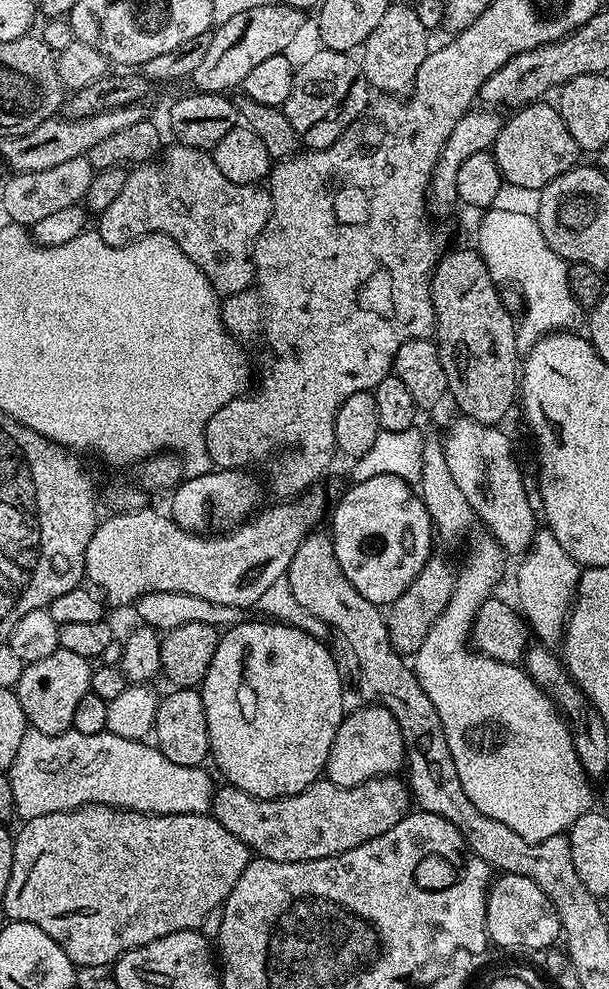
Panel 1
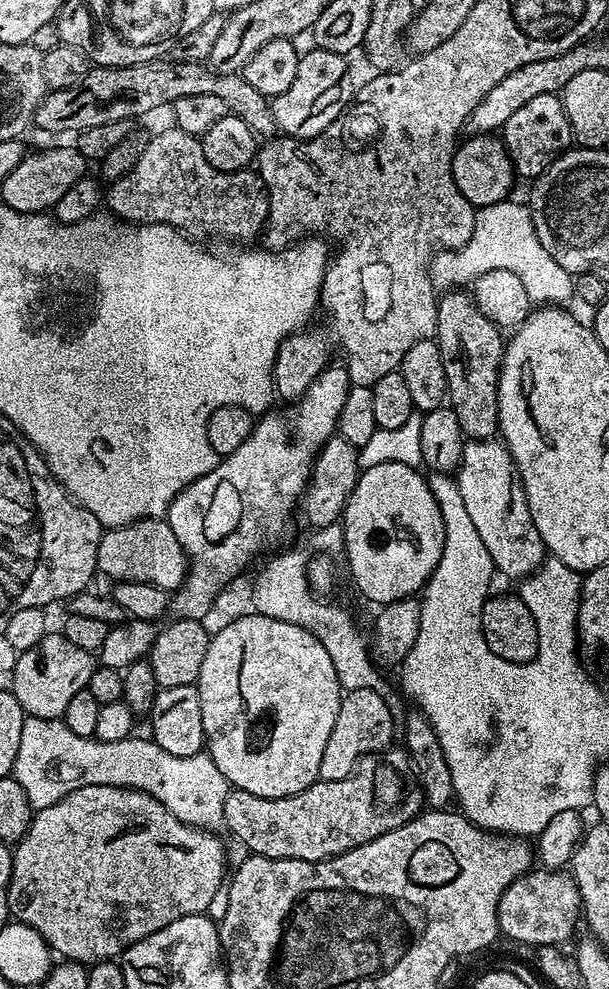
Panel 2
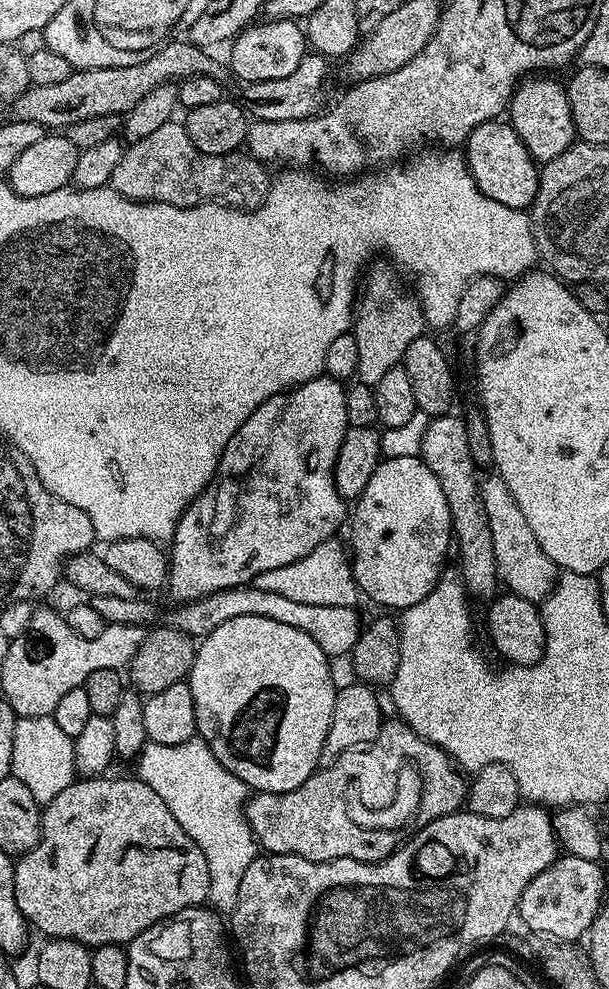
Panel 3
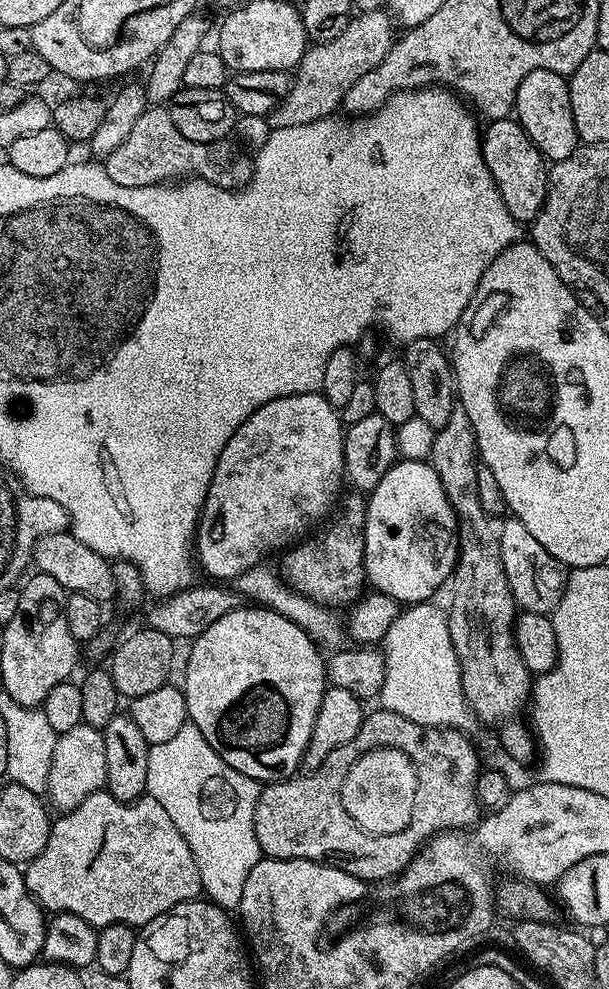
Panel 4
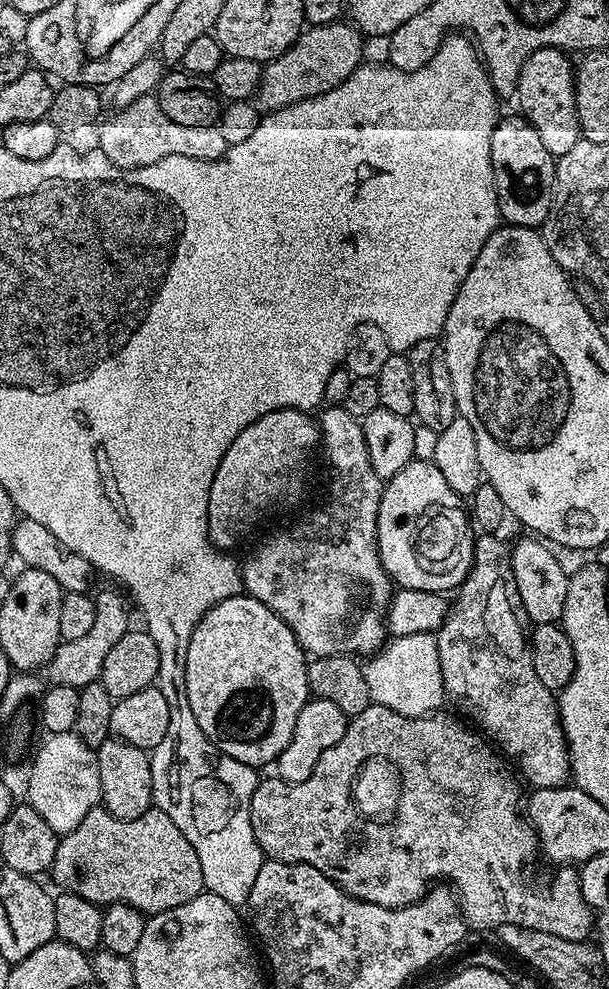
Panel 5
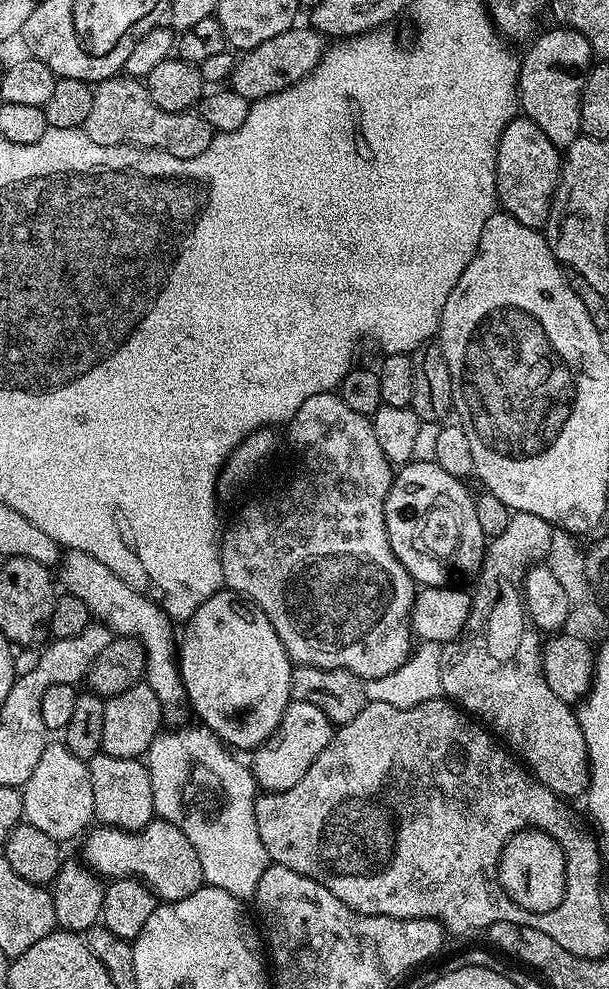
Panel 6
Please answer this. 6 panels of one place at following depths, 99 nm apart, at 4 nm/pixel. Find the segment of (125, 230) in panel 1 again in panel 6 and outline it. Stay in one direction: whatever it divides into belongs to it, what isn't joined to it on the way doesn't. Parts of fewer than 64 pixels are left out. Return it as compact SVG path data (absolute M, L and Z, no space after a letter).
M139 79L101 80L95 85L92 97L94 106L90 106L90 114L82 130L102 146L131 144L138 148L169 152L178 158L194 158L202 154L202 150L206 150L212 141L214 129L204 121L203 115L192 110L183 114L167 112L154 106L147 87Z

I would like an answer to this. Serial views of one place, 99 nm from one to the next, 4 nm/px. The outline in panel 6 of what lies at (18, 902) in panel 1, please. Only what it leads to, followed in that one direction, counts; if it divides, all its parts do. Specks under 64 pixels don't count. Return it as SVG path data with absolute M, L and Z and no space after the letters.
M154 818L139 832L123 832L120 828L96 826L83 837L83 840L83 863L97 876L132 876L144 883L156 895L157 901L190 898L194 890L205 887L202 862L198 862L198 850L190 846L190 838L186 838L186 834L178 830L178 826L165 820Z

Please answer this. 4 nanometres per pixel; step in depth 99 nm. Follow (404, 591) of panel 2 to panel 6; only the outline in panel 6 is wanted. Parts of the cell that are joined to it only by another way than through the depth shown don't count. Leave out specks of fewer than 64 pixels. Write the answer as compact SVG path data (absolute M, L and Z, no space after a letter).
M412 460L411 462L403 465L393 475L392 485L390 486L390 494L386 498L386 506L384 507L384 513L386 514L386 534L390 538L390 546L394 550L394 554L398 558L398 562L402 562L402 566L406 566L406 570L416 581L417 585L427 586L430 588L438 588L441 586L448 586L453 583L452 580L455 576L460 576L463 572L475 573L479 569L480 561L484 558L484 550L486 547L486 537L482 534L482 530L478 526L478 514L474 514L474 506L476 501L473 493L468 493L468 488L463 479L459 476L451 476L446 474L446 470L442 470L442 466L438 466L436 463L430 460Z

